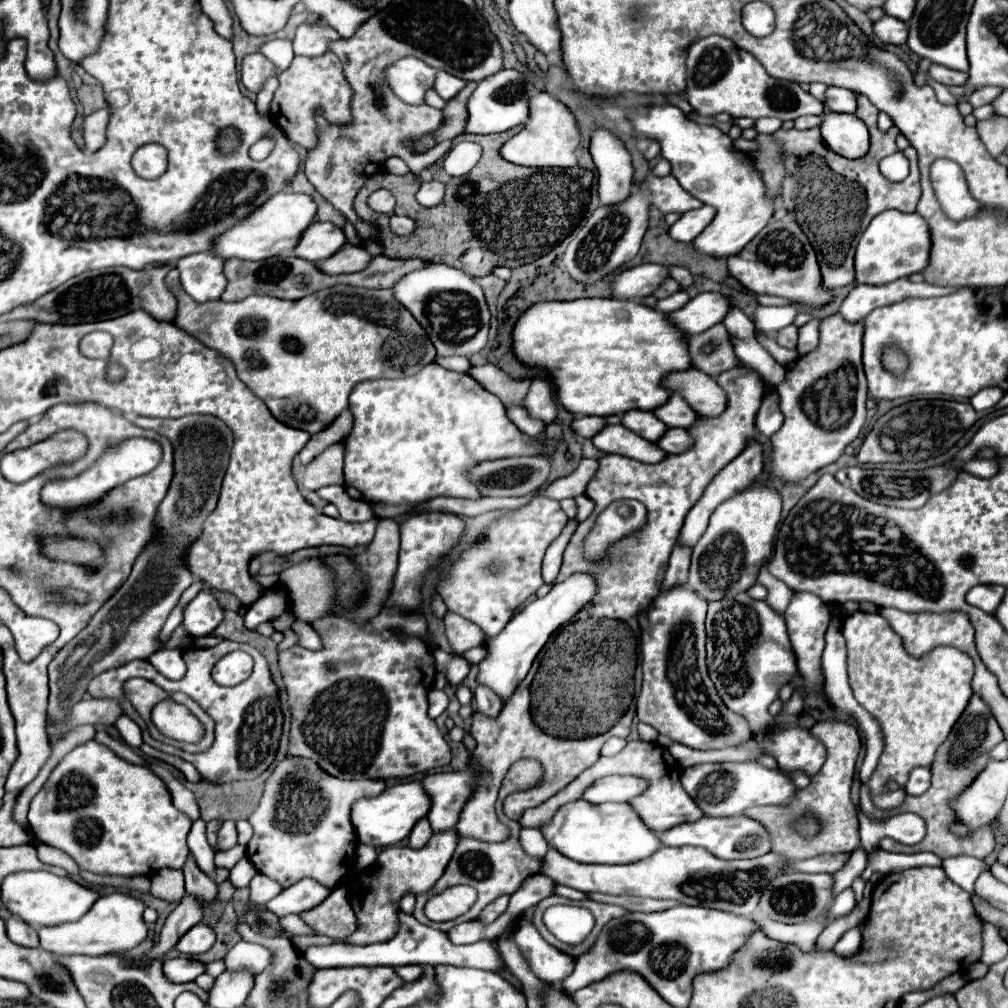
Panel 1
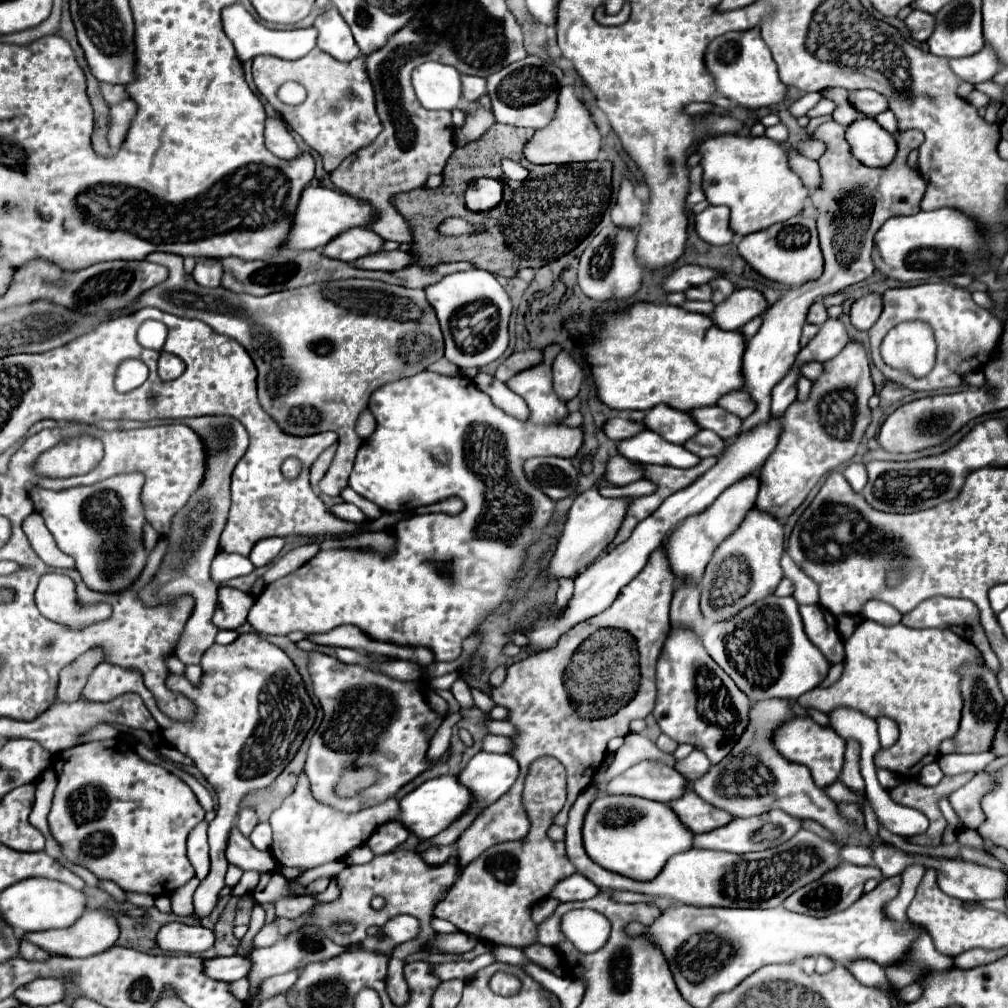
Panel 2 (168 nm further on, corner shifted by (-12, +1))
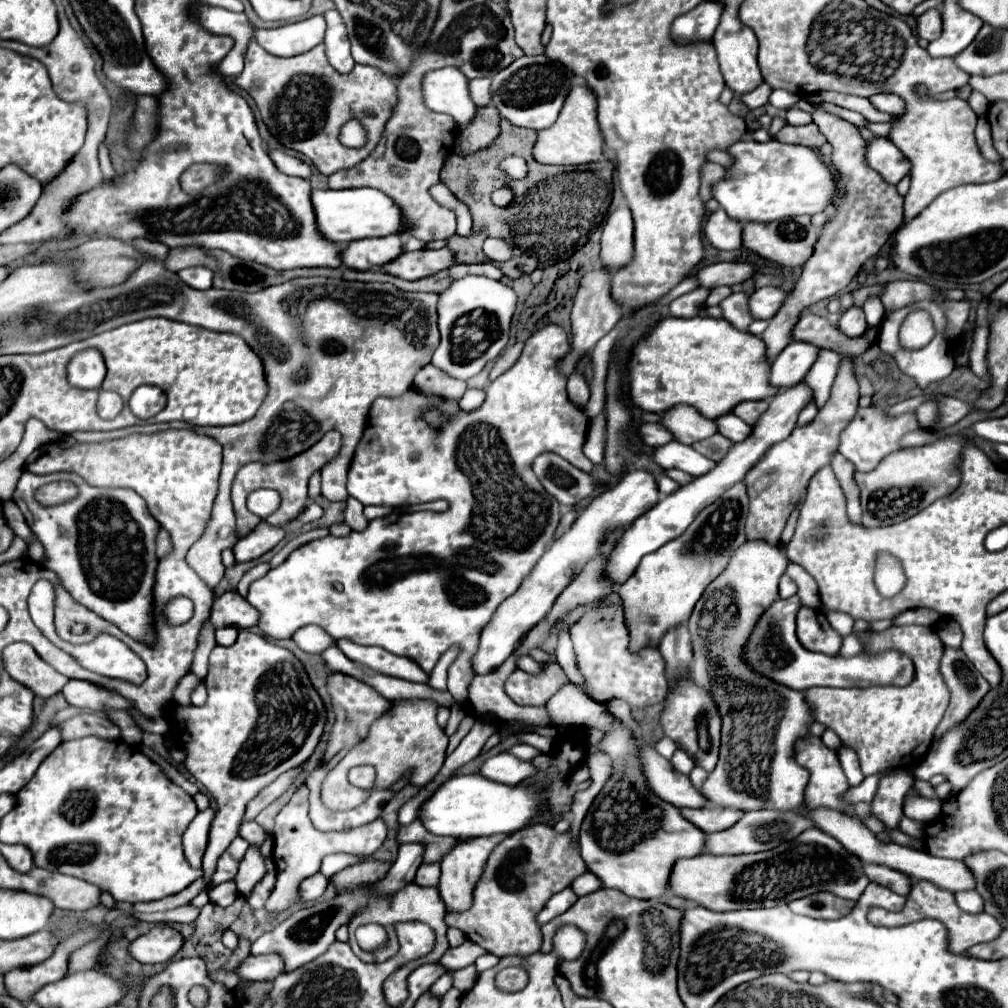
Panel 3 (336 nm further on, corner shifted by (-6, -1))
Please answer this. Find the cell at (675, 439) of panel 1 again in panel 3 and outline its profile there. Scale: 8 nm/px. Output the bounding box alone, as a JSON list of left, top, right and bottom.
[692,435,734,461]

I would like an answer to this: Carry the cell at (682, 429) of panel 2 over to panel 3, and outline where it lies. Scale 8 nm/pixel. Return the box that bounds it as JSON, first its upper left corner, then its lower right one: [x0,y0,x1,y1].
[662,405,718,445]

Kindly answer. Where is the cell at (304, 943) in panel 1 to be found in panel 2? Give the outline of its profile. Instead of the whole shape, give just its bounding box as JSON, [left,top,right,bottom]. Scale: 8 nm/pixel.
[304,849,458,1005]

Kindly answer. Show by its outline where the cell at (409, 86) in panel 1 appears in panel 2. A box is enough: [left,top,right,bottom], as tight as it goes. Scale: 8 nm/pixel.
[412,61,462,109]

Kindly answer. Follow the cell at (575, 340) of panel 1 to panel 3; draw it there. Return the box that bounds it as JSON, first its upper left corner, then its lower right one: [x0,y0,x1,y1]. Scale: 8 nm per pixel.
[628,317,780,419]

